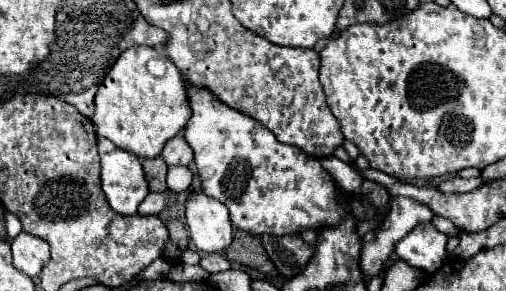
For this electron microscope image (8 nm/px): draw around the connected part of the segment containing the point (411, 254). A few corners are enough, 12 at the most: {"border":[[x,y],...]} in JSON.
{"border":[[418,224],[396,244],[410,266],[434,272],[448,234]]}

